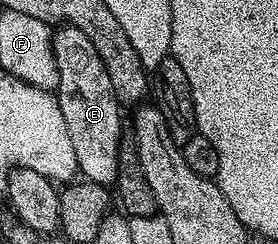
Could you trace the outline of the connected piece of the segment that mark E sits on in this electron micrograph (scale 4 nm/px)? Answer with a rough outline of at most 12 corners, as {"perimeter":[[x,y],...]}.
{"perimeter":[[77,26],[56,27],[59,105],[79,172],[114,185],[121,105]]}

